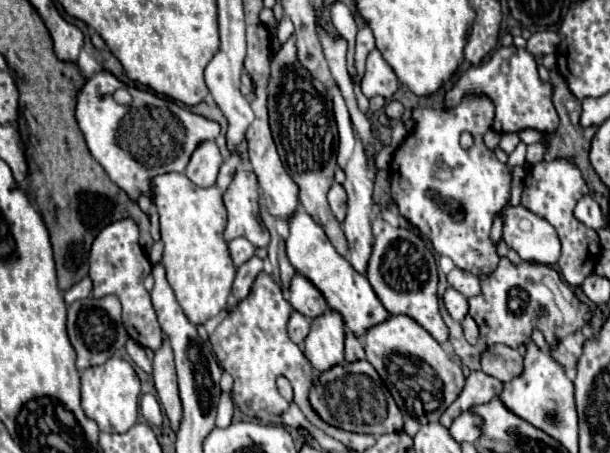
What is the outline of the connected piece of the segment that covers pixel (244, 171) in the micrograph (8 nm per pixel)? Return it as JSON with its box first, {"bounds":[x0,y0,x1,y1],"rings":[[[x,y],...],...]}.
{"bounds":[224,166,270,247],"rings":[[[240,166],[234,181],[224,193],[224,205],[228,211],[228,225],[224,231],[226,241],[246,237],[254,247],[268,247],[270,233],[268,229],[262,229],[258,199],[258,179],[254,171],[247,166]]]}

